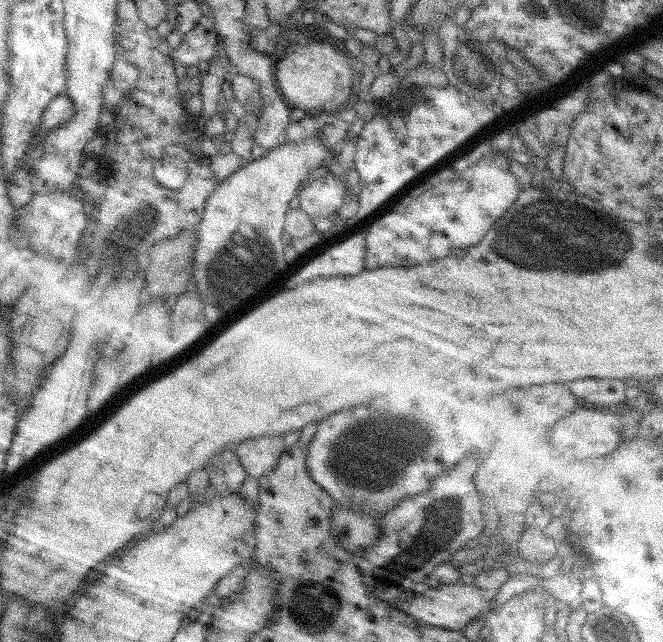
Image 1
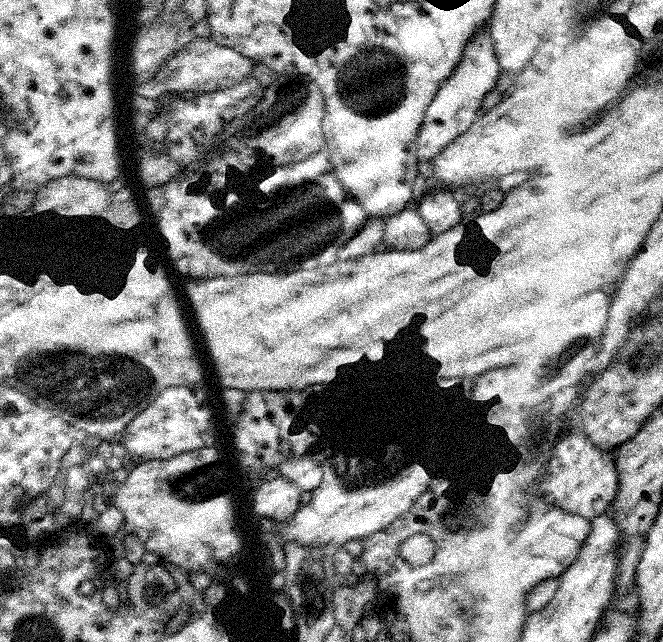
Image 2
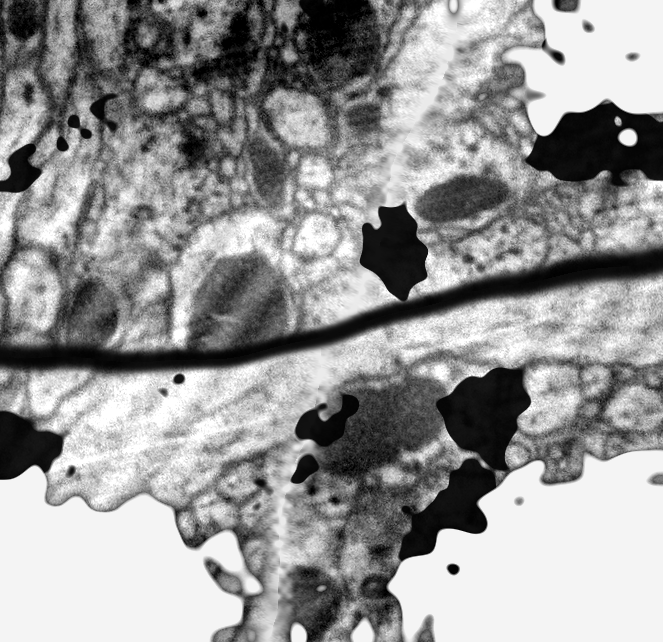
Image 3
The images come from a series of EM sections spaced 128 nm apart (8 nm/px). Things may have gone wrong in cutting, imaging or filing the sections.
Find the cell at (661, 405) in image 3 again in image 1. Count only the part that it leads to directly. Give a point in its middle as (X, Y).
(587, 434)

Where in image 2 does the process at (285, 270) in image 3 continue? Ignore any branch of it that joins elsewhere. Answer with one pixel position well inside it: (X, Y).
(306, 472)

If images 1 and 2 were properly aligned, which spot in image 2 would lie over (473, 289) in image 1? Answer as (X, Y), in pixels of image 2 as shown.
(183, 348)

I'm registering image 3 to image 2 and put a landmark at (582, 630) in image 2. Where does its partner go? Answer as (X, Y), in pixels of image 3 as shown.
(11, 108)

